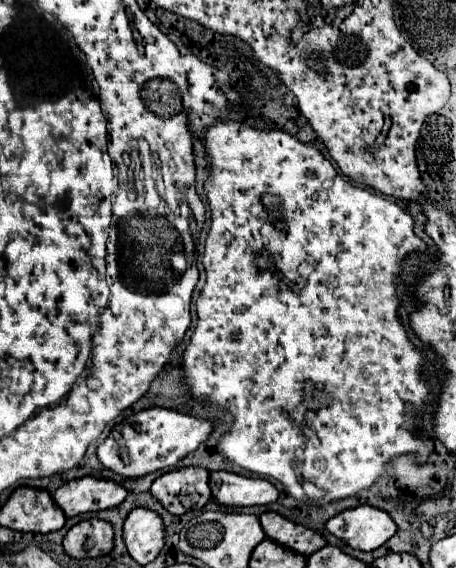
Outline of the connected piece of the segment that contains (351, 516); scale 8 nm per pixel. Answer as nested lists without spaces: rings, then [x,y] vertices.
[[[367,504],[333,516],[325,528],[347,546],[363,552],[377,550],[397,532],[397,526],[387,512]]]

